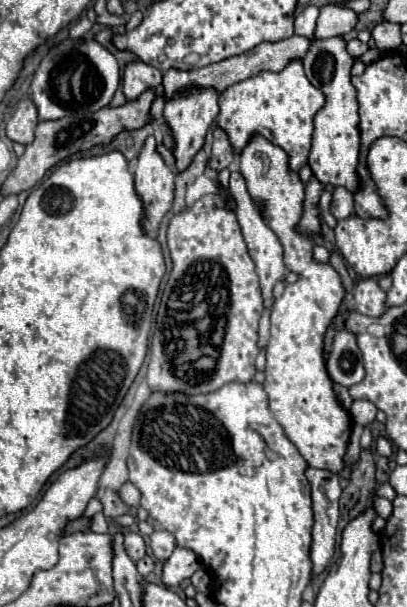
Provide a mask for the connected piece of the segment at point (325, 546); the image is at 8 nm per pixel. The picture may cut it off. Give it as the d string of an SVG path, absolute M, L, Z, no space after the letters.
M307 467L305 477L311 485L311 501L313 501L313 513L315 513L311 561L313 561L313 573L319 575L329 565L335 553L341 485L337 475L325 469Z

